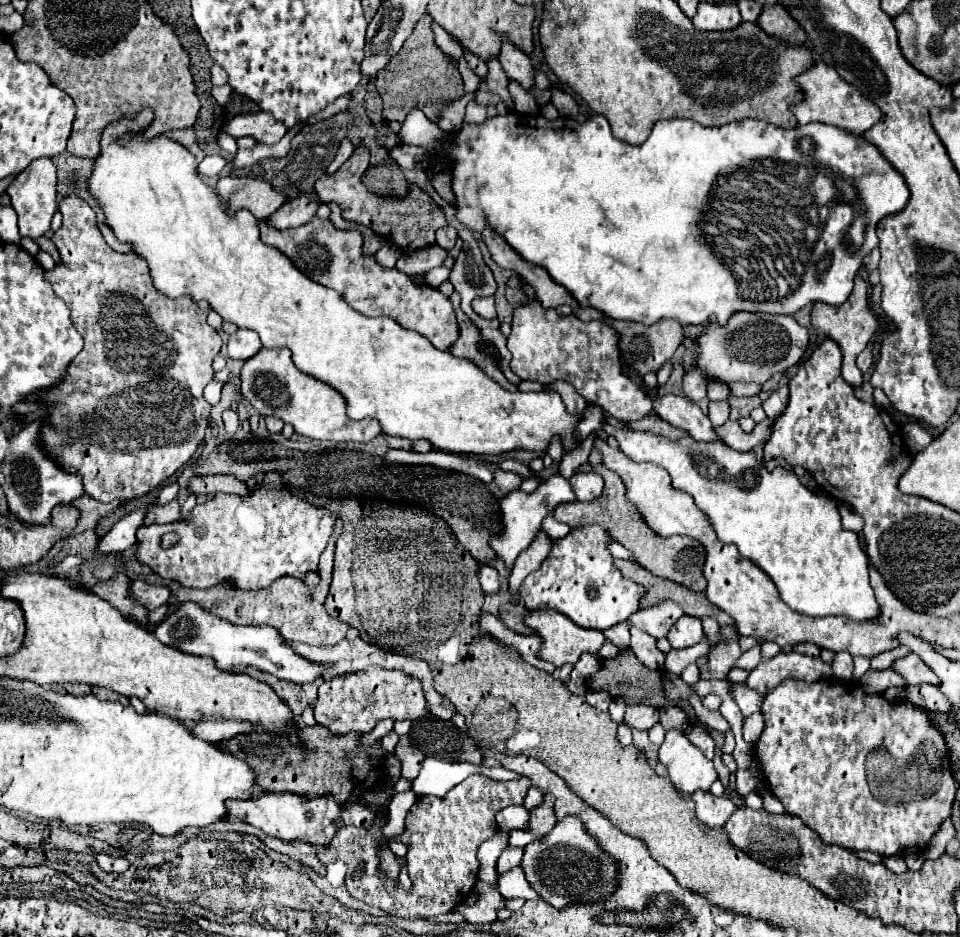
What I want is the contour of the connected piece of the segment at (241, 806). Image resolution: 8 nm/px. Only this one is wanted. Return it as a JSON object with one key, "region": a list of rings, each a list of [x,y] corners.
{"region":[[[266,793],[246,801],[228,801],[228,821],[242,821],[262,829],[266,835],[282,841],[304,841],[312,845],[328,845],[334,838],[334,821],[340,817],[340,805],[332,795],[302,799],[294,793]]]}

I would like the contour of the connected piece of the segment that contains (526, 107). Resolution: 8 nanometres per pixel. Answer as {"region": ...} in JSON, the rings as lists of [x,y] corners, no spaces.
{"region":[[[510,79],[508,81],[508,91],[510,91],[512,99],[514,99],[514,111],[528,113],[528,115],[538,115],[540,113],[536,99],[532,97],[530,91],[524,91],[524,87],[520,87],[520,83],[514,83]]]}

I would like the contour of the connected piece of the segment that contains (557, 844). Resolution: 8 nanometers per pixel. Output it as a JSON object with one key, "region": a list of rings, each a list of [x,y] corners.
{"region":[[[566,817],[564,821],[556,823],[556,827],[544,839],[532,841],[524,849],[520,867],[540,899],[558,909],[574,903],[604,901],[604,897],[614,891],[616,867],[612,859],[598,849],[594,839],[586,835],[576,817]]]}

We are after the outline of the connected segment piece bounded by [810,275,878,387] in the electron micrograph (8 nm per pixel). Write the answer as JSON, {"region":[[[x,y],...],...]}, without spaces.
{"region":[[[858,275],[856,281],[854,281],[852,295],[848,297],[846,303],[842,303],[838,307],[832,307],[832,305],[826,305],[826,303],[814,303],[810,323],[812,323],[814,331],[822,333],[824,337],[828,337],[828,339],[832,339],[840,345],[840,351],[842,351],[842,377],[852,387],[860,387],[862,385],[862,373],[856,367],[856,355],[866,347],[866,343],[870,341],[870,337],[878,329],[878,321],[872,315],[872,311],[868,309],[868,285],[866,285],[866,281]]]}

